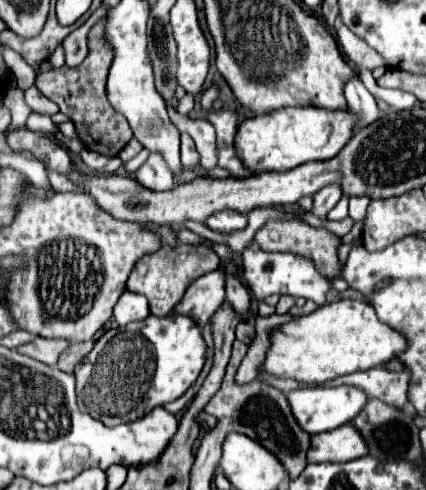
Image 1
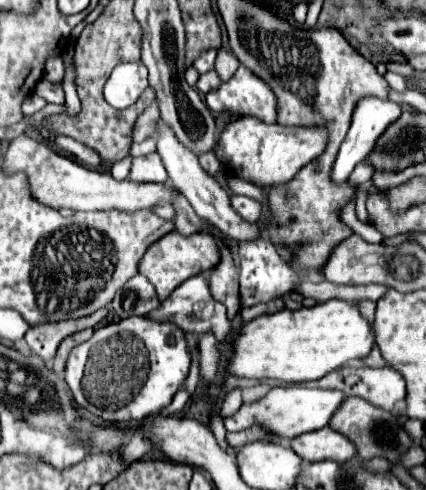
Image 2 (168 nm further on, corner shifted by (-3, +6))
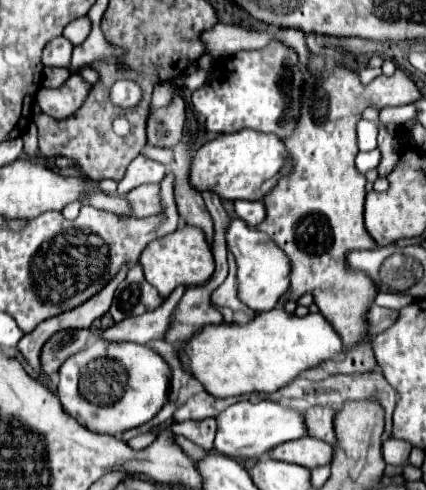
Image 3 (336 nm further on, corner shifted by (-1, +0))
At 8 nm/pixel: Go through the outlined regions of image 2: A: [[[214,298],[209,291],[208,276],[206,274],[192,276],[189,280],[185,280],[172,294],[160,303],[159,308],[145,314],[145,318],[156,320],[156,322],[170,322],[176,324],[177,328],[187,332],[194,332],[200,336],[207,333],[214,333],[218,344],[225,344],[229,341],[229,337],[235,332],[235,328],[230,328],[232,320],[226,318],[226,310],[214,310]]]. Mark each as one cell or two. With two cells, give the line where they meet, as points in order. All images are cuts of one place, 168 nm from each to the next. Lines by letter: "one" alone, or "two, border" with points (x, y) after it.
A: one

